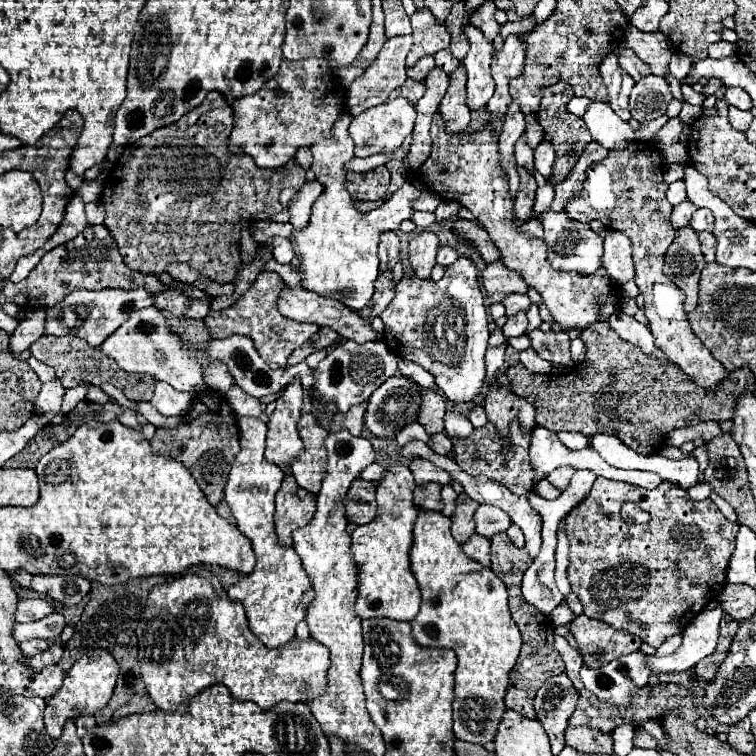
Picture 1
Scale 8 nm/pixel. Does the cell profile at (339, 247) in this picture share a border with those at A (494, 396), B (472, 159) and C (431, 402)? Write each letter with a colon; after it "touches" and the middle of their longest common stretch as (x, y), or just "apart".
A: apart
B: touches (418, 181)
C: apart

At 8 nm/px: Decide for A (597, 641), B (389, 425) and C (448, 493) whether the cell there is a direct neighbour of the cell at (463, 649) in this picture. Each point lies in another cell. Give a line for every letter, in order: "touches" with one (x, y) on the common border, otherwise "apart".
A: apart
B: apart
C: touches (444, 515)

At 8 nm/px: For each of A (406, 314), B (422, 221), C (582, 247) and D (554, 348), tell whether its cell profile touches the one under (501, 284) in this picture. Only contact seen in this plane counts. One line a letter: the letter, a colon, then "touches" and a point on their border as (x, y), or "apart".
A: touches (481, 288)
B: apart
C: apart
D: apart

